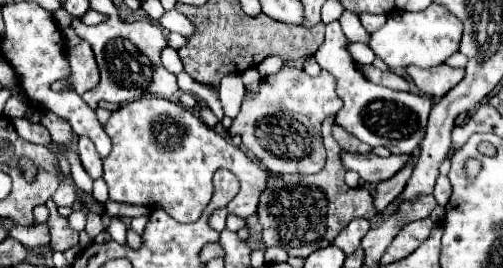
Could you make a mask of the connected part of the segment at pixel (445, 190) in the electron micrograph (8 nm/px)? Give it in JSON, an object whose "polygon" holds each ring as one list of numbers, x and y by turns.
{"polygon":[[444,177,438,178,433,191,433,195,439,205,445,205,447,199,449,199,449,195,451,195,450,181,445,179]]}

